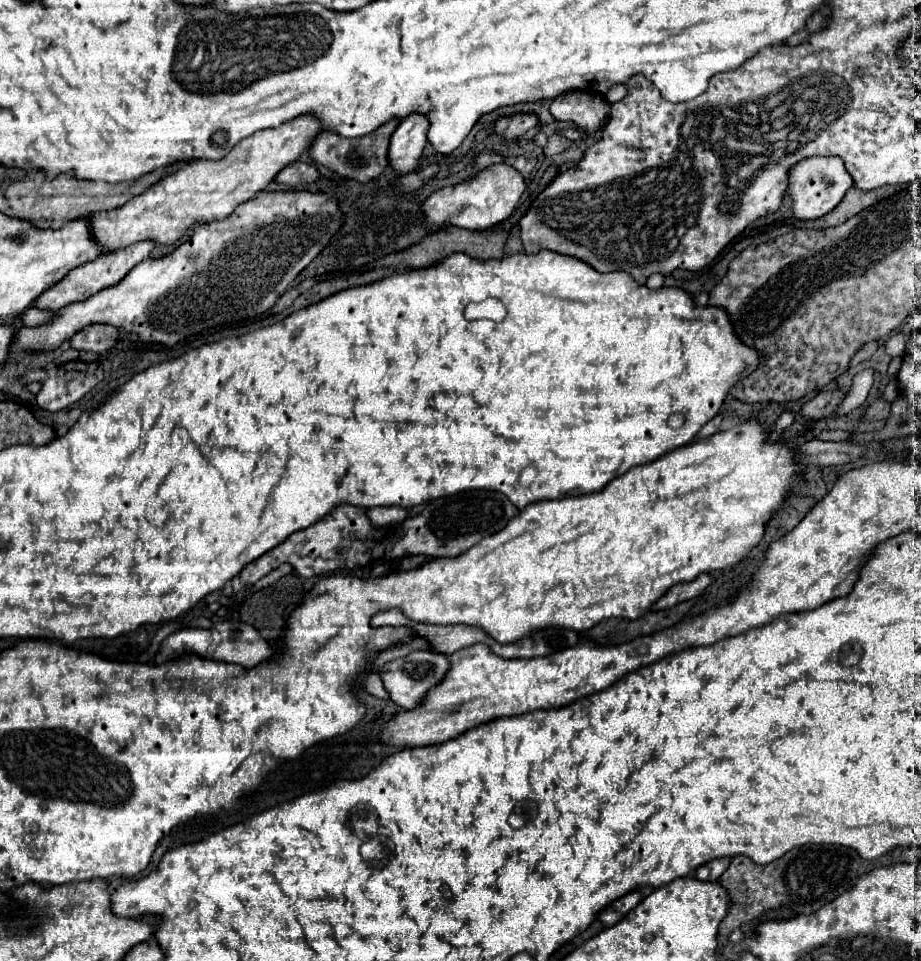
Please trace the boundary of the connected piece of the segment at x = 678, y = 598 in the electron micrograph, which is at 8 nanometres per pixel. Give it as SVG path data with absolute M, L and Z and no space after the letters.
M703 574L699 578L695 578L691 584L679 584L679 588L671 588L671 592L667 592L667 596L663 600L657 600L653 604L653 610L663 610L663 608L671 608L679 602L687 602L695 596L699 596L707 586L709 586L709 574Z

